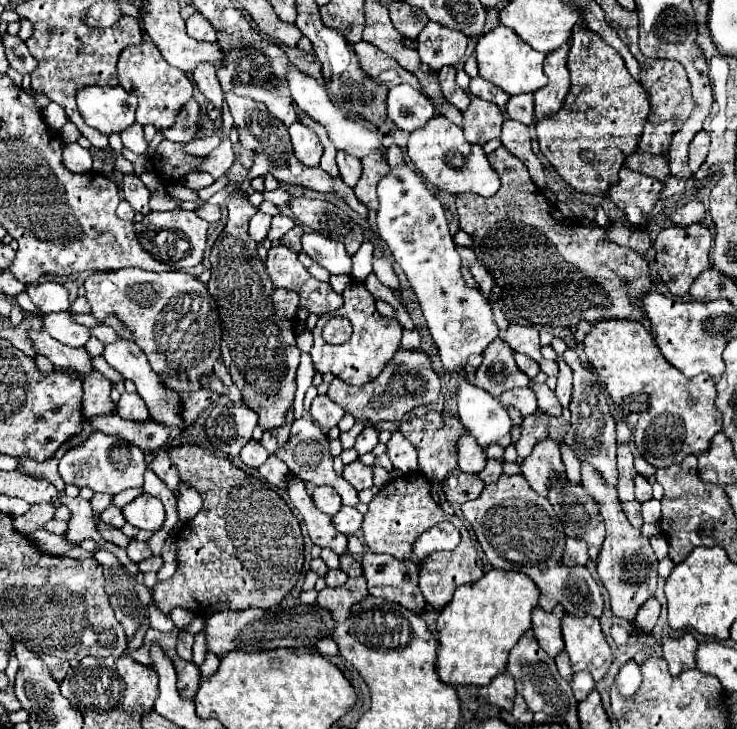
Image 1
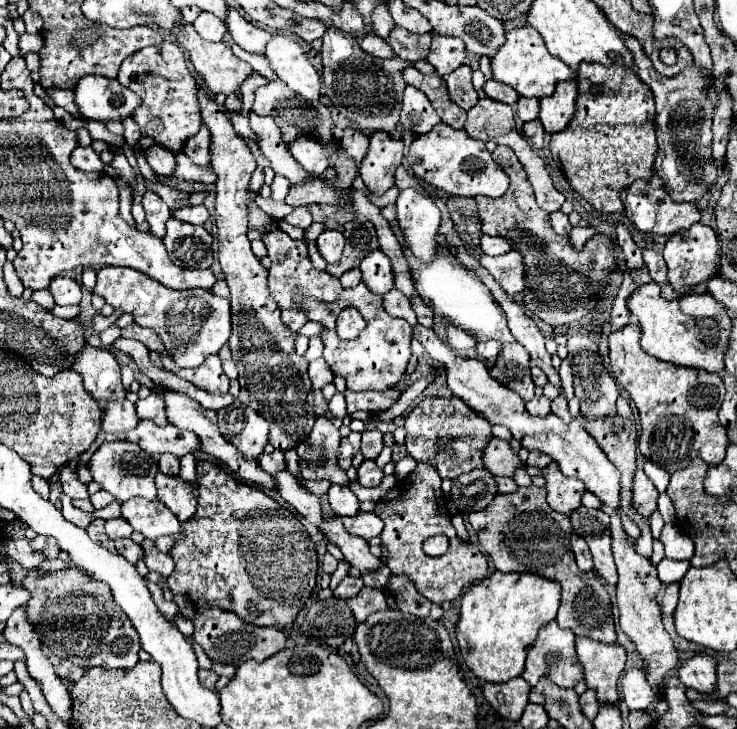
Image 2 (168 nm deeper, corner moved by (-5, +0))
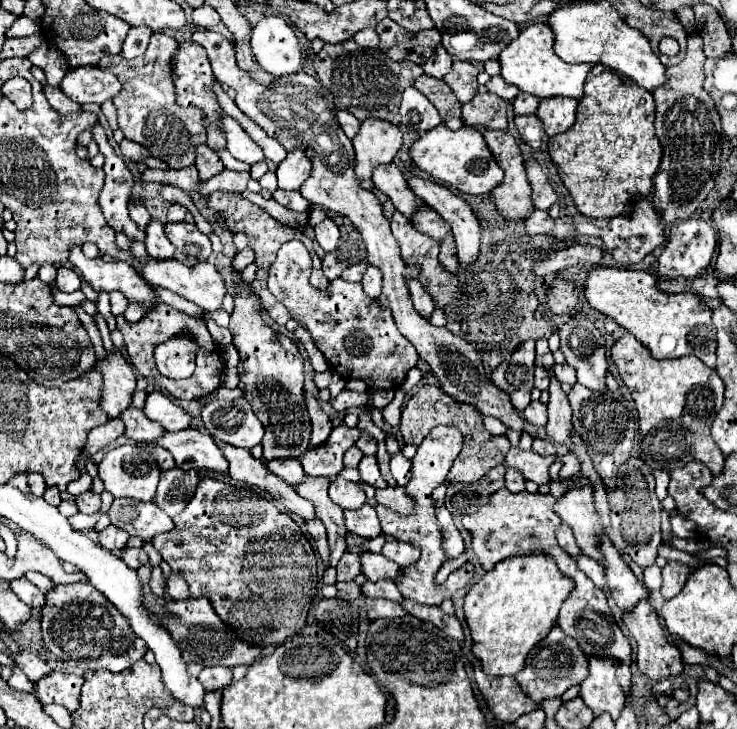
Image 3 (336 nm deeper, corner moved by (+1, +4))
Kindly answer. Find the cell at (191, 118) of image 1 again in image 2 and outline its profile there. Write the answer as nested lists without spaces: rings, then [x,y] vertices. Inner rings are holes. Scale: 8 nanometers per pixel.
[[[201,124],[201,130],[195,136],[189,136],[185,140],[183,152],[195,162],[195,164],[207,164],[209,162],[209,148],[211,148],[211,132]]]

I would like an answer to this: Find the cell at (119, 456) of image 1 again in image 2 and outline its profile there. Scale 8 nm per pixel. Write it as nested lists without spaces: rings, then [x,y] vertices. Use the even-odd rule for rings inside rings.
[[[113,440],[113,442],[103,442],[97,452],[91,456],[91,460],[85,464],[87,470],[91,472],[93,480],[113,494],[117,500],[131,500],[131,498],[145,498],[145,500],[155,500],[157,490],[155,490],[155,474],[157,474],[157,462],[147,456],[143,450],[139,450],[133,442],[127,440]]]

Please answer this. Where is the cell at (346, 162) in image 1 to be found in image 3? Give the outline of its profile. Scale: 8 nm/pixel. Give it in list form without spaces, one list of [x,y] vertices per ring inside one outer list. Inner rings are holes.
[[[339,110],[339,112],[337,112],[337,120],[339,120],[341,130],[343,130],[349,138],[353,138],[355,132],[359,130],[359,126],[361,126],[361,122],[359,122],[351,112],[347,112],[347,110]]]

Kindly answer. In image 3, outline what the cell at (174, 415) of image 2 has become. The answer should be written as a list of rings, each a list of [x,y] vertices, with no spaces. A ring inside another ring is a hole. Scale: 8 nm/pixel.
[[[221,444],[221,450],[225,452],[225,458],[229,460],[229,476],[235,480],[241,480],[249,486],[259,486],[261,490],[269,492],[275,502],[287,508],[287,512],[297,514],[305,522],[317,520],[315,508],[309,500],[301,498],[289,484],[285,484],[281,478],[277,478],[273,472],[267,470],[267,466],[253,458],[249,450],[243,448],[229,448],[227,444]]]

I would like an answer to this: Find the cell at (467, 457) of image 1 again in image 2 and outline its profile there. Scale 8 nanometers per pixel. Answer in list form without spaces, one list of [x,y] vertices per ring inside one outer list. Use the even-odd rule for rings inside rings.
[[[491,438],[483,450],[483,466],[493,476],[513,476],[517,468],[525,468],[511,446],[499,438]]]

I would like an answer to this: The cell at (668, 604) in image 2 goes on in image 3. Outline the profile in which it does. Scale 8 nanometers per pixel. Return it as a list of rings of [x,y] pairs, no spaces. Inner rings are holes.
[[[667,562],[663,566],[663,588],[661,588],[663,598],[671,600],[673,596],[677,596],[681,588],[685,586],[689,574],[691,574],[689,566],[679,564],[679,562]]]

